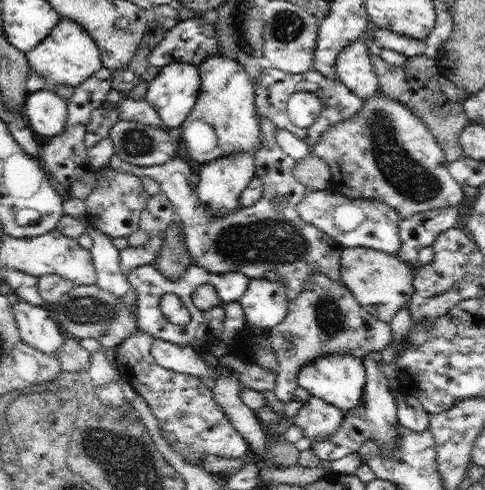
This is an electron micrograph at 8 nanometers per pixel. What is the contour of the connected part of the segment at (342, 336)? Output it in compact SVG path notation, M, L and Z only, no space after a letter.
M312 273L302 290L298 298L290 299L287 317L266 334L278 361L274 391L283 404L294 400L299 385L297 376L305 364L332 354L352 354L363 359L368 353L379 353L392 343L389 323L372 316L343 282L332 281L324 273Z

